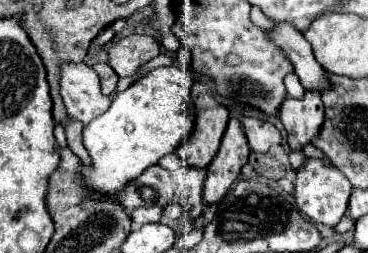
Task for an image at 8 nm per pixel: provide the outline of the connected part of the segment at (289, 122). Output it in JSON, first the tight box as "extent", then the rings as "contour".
{"extent":[279,89,323,149],"contour":[[[317,89],[305,91],[301,99],[285,97],[279,117],[289,133],[287,143],[291,149],[303,149],[303,145],[311,143],[311,139],[319,133],[319,127],[323,125],[323,101],[321,93]]]}

